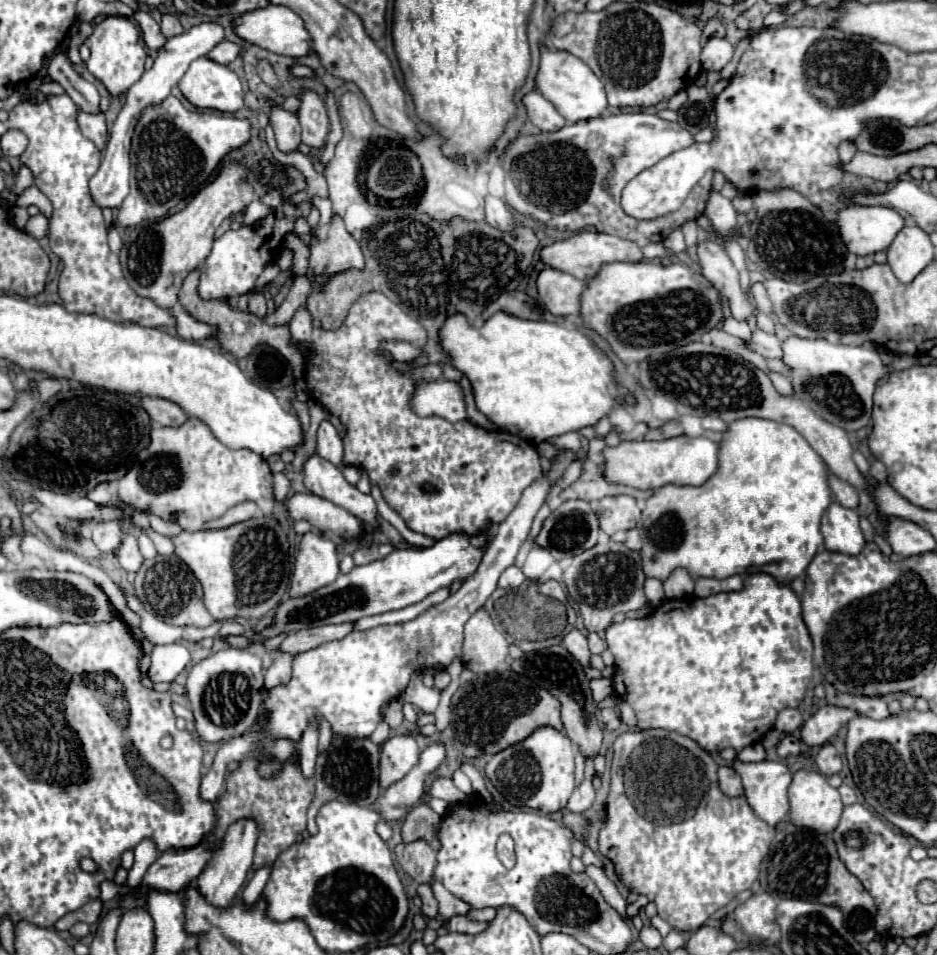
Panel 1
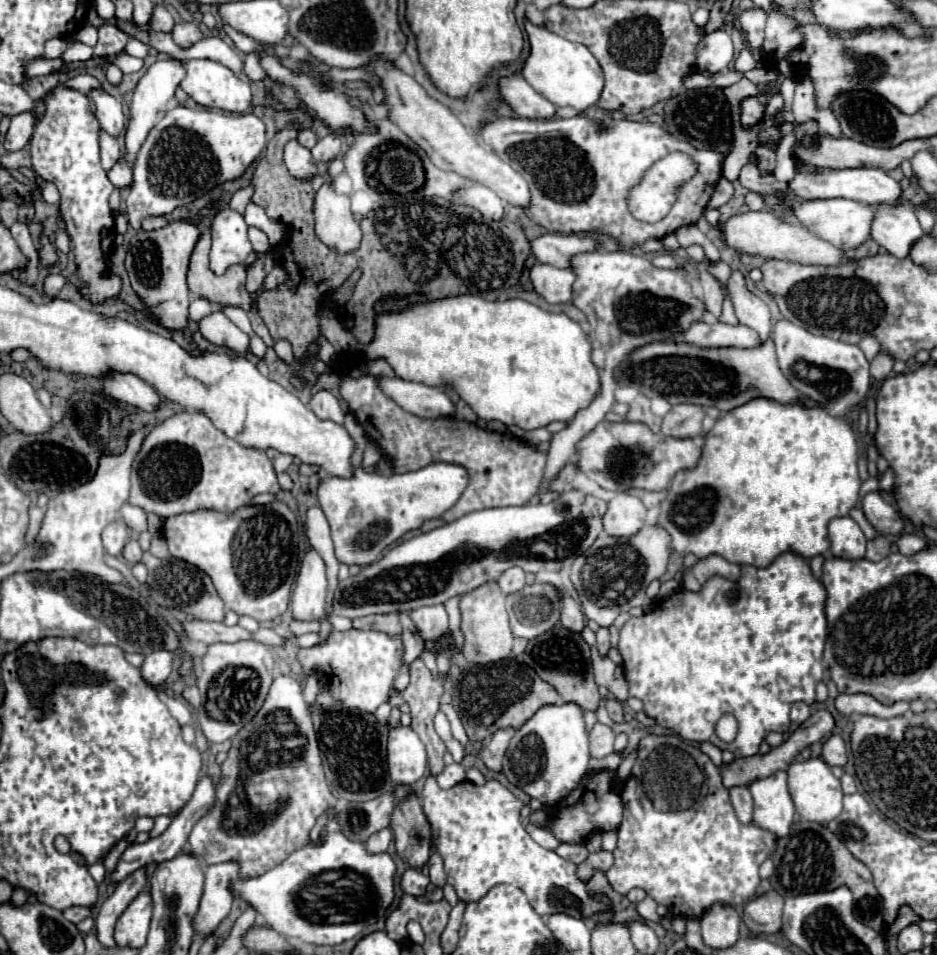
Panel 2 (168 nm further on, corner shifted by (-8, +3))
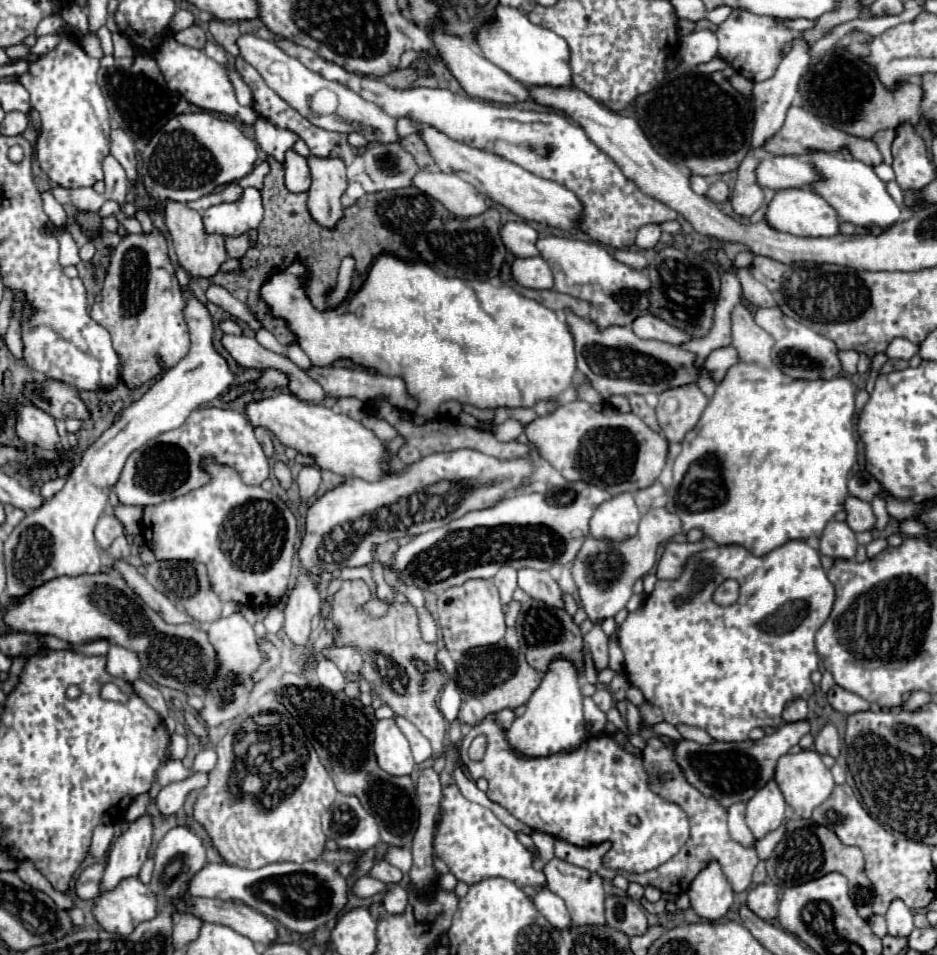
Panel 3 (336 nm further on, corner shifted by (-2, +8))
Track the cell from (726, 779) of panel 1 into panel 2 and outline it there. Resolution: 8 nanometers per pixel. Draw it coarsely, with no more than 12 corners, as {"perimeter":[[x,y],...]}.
{"perimeter":[[749,787],[729,791],[741,823],[751,823],[753,799]]}

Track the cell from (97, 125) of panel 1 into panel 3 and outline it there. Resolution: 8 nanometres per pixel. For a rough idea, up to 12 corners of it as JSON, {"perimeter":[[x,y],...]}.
{"perimeter":[[109,154],[103,160],[105,198],[125,200],[125,168]]}

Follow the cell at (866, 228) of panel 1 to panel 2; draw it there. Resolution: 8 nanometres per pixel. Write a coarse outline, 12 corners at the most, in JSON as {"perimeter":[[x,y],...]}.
{"perimeter":[[851,199],[793,207],[809,231],[847,251],[869,239],[873,207]]}

